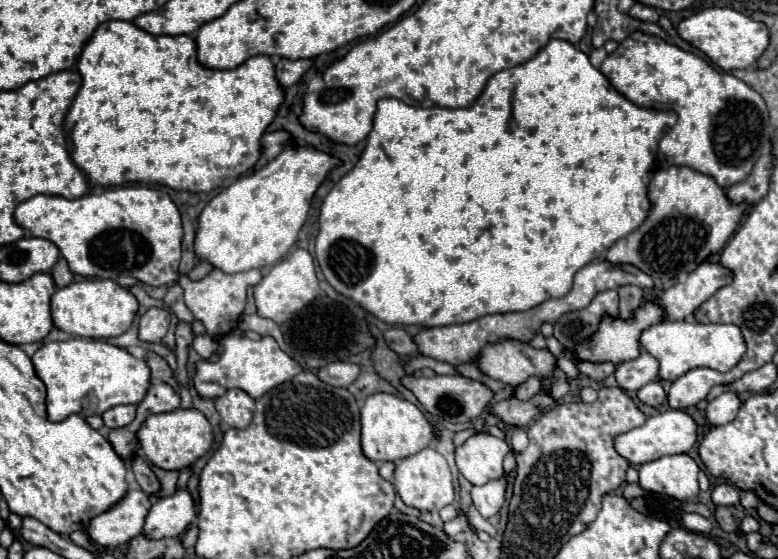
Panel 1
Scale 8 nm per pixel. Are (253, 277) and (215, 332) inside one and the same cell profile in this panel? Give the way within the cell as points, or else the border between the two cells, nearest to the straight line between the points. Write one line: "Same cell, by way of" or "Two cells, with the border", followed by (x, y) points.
Same cell, by way of (213, 301)

